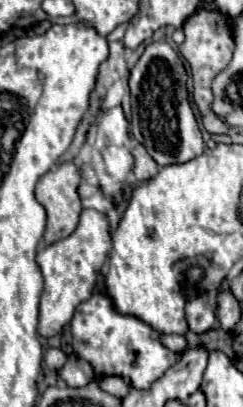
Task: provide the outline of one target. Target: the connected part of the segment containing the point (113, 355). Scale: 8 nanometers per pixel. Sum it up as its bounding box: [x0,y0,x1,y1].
[71,290,179,390]

